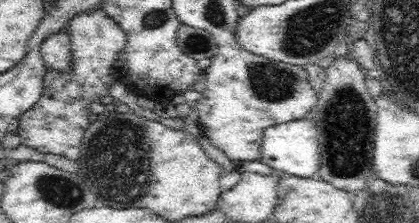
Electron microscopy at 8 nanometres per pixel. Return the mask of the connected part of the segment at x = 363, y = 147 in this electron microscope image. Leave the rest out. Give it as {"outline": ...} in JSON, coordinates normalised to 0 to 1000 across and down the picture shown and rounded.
{"outline":[[[835,247],[804,251],[797,278],[776,309],[778,345],[759,422],[752,511],[745,516],[757,570],[759,668],[764,673],[764,749],[757,789],[845,879],[852,852],[871,852],[881,794],[893,780],[890,637],[902,484],[871,386],[871,314]]]}

